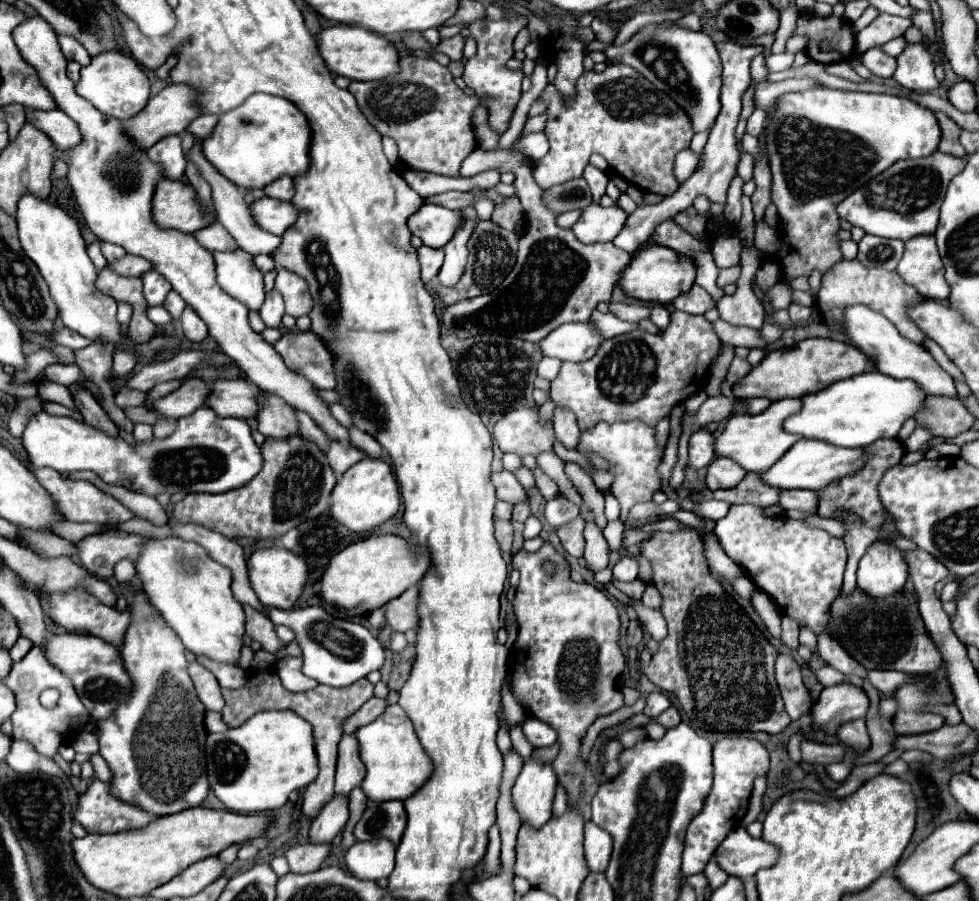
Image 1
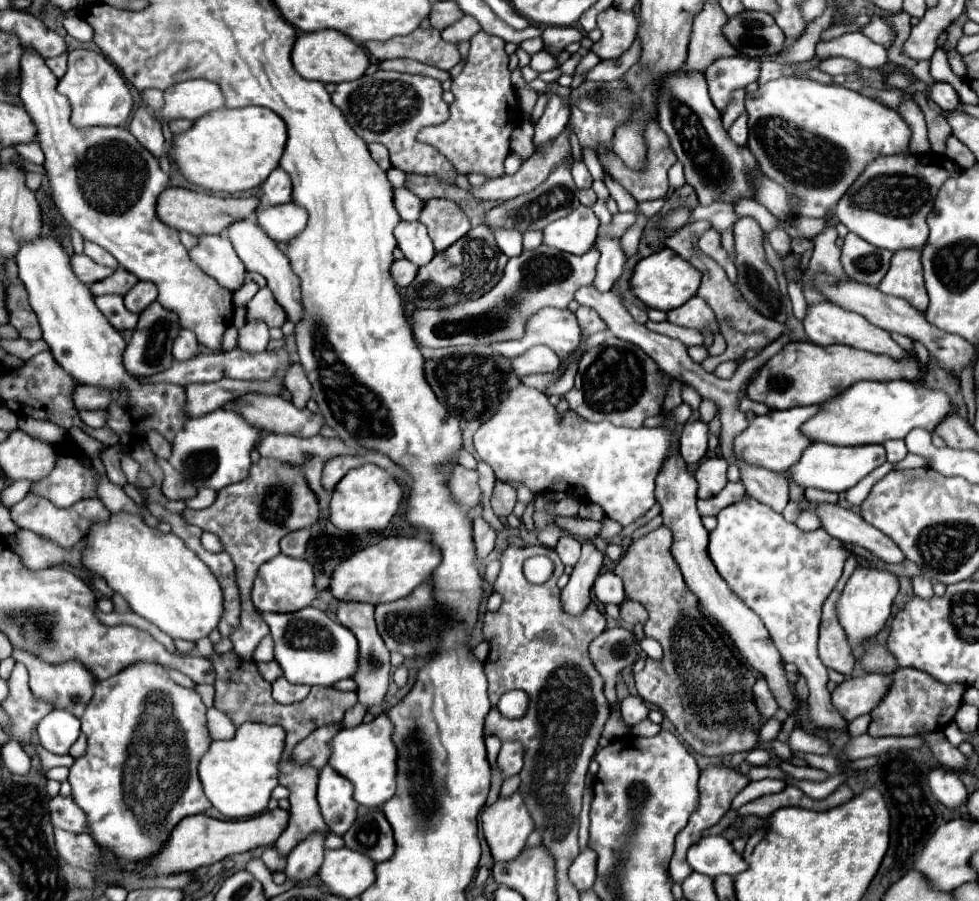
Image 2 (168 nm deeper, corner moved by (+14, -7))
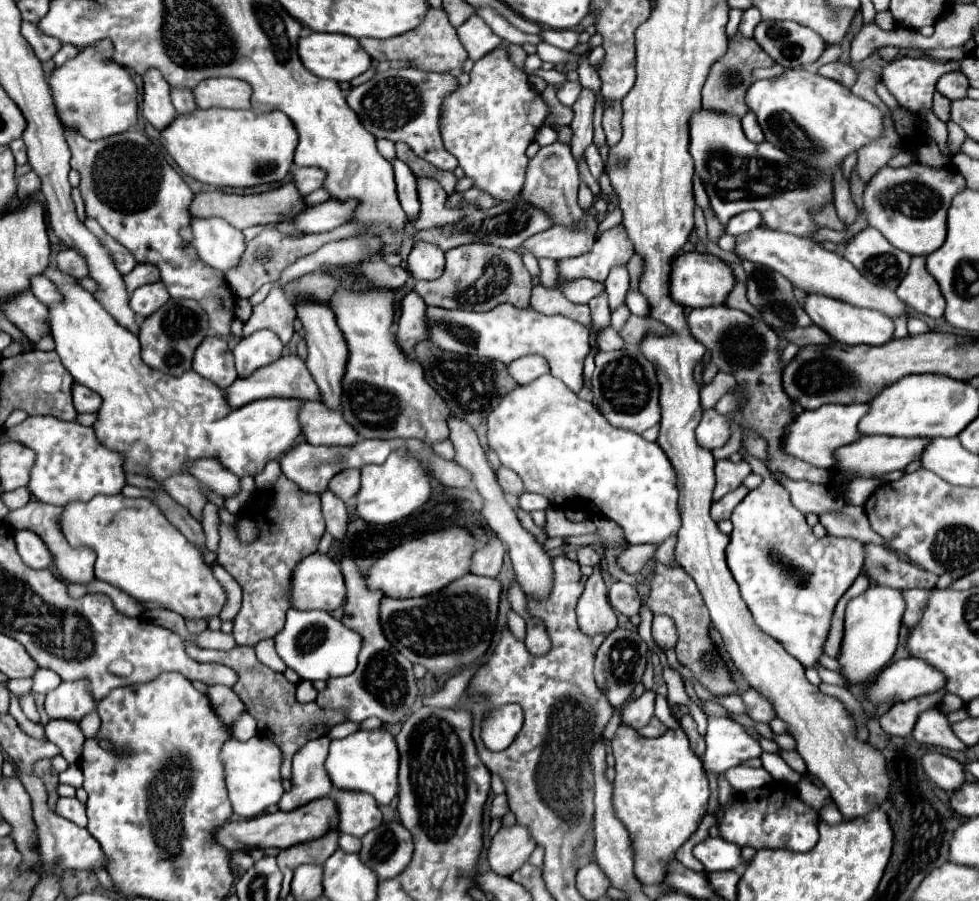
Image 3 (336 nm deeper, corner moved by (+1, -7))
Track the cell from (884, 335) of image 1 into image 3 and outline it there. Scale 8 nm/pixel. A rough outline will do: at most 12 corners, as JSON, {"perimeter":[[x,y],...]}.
{"perimeter":[[807,295],[805,311],[833,341],[885,345],[895,325],[879,311]]}

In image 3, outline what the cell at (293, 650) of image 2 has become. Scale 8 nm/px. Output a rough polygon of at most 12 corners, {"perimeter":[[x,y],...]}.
{"perimeter":[[287,611],[277,655],[301,679],[351,675],[363,639],[327,611]]}

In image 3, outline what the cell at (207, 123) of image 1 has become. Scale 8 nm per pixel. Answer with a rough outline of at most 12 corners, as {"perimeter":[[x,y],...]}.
{"perimeter":[[171,89],[179,115],[197,109],[191,91]]}

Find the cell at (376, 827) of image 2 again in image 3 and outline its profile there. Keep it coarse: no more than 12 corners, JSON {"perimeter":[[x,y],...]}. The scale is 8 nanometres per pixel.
{"perimeter":[[387,821],[363,837],[359,857],[379,881],[413,857],[411,833]]}

